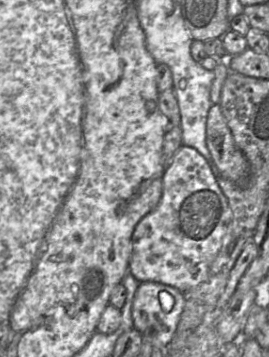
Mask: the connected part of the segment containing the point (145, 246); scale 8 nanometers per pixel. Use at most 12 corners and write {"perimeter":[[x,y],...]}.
{"perimeter":[[182,145],[128,271],[186,293],[208,277],[232,211]]}

